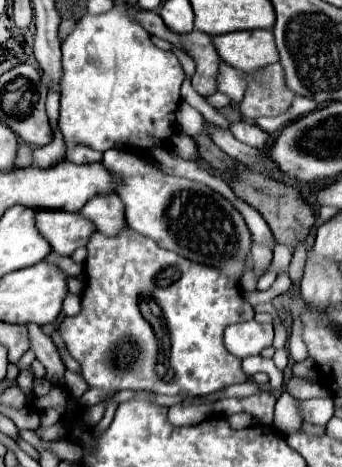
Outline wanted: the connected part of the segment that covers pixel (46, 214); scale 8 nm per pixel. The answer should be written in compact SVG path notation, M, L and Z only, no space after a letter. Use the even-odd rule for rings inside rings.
M39 211L37 229L41 229L41 235L49 241L53 251L63 257L69 257L75 249L85 247L91 233L95 233L95 225L91 221L67 211Z

